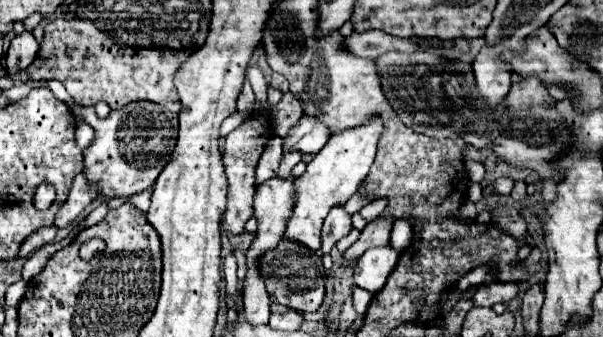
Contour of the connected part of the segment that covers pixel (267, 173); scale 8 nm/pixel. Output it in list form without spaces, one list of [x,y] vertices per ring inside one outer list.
[[[273,136],[269,142],[267,142],[267,148],[259,160],[259,166],[257,166],[257,172],[255,172],[255,178],[257,178],[257,186],[261,182],[265,182],[267,178],[271,178],[273,174],[277,174],[279,170],[279,160],[281,160],[281,154],[283,154],[283,148],[281,148],[283,140],[279,136]]]

